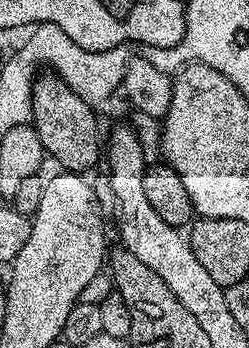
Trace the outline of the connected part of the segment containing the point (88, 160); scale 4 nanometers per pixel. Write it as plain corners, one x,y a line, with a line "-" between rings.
44,73
32,84
31,125
36,127
45,155
51,161
53,158
57,167
65,171
88,172
102,158
102,134
100,138
96,118
92,115
93,107
75,95
57,73

